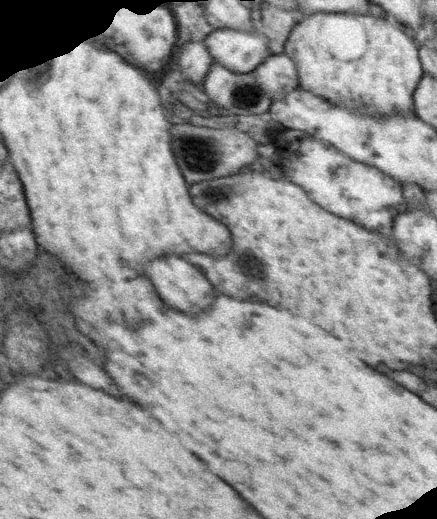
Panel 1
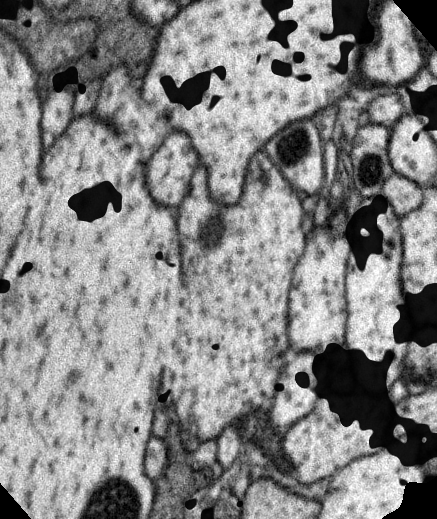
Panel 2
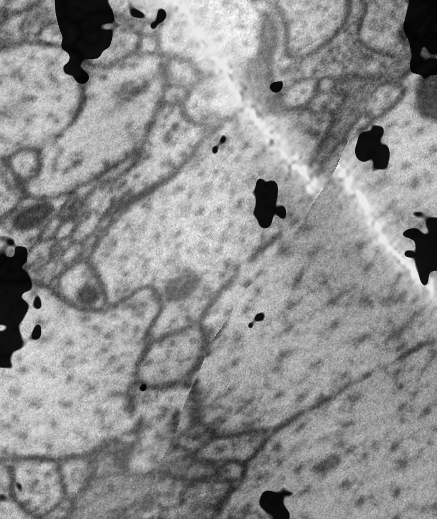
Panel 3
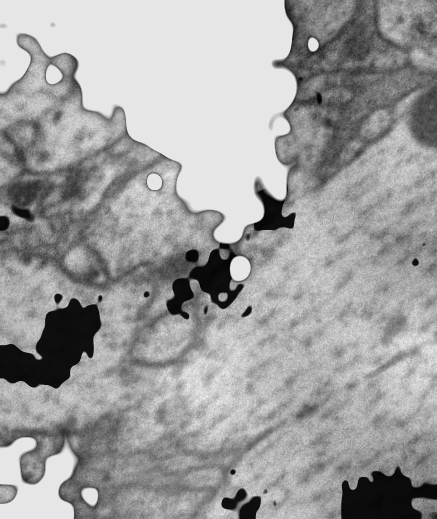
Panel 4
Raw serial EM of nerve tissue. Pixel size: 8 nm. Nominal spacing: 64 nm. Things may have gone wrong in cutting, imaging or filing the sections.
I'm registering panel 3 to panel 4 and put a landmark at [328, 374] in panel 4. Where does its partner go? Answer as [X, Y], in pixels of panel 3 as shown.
[345, 366]

